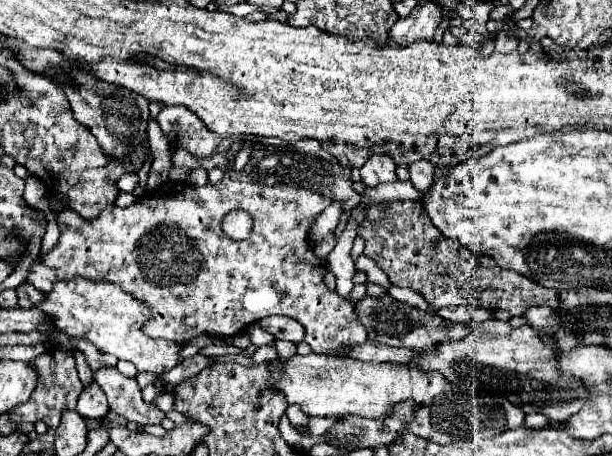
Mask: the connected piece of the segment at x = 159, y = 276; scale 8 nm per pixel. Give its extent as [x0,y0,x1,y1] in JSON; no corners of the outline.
[26,177,366,357]

